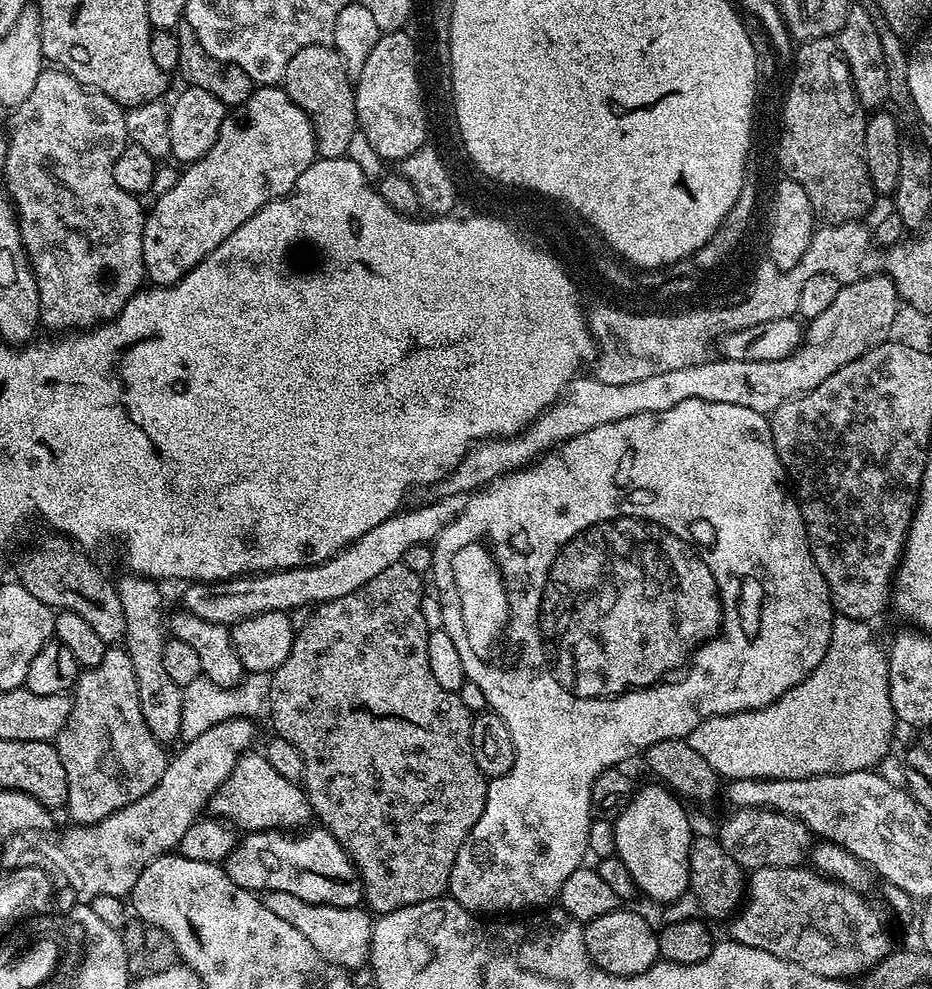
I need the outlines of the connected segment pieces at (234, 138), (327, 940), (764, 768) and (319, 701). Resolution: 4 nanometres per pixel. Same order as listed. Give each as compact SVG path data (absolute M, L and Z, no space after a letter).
M260 86L250 94L250 98L246 98L246 102L235 105L225 115L218 138L214 142L214 146L210 146L208 153L200 160L193 160L180 172L178 182L174 182L174 186L170 186L170 190L166 190L166 194L155 197L156 205L151 209L147 209L144 217L144 233L142 234L142 254L144 255L144 270L147 279L156 286L171 286L178 283L184 275L192 268L198 267L203 260L218 246L222 246L222 242L226 238L230 238L230 234L234 234L234 230L238 230L238 226L242 226L242 222L246 222L254 214L260 212L262 206L266 206L271 200L283 198L296 187L298 178L317 159L316 151L316 135L312 129L312 120L302 111L302 109L284 93L283 87L280 86Z
M266 892L263 893L262 899L266 910L290 922L290 926L294 926L294 930L298 930L298 934L302 934L302 938L306 938L306 942L310 942L310 946L314 946L314 950L318 950L318 954L326 958L326 962L336 964L345 970L365 967L368 964L368 951L372 949L374 923L371 911L360 906L343 908L329 904L315 904L306 902L302 898L294 898L294 894L285 892Z
M837 615L832 621L832 641L822 662L810 673L798 686L786 690L774 701L764 708L755 708L749 712L731 712L725 716L711 716L702 721L688 737L687 742L710 762L710 766L716 771L716 775L725 781L733 780L801 780L807 776L826 776L838 772L863 772L877 767L876 763L888 752L888 743L892 740L892 731L898 728L898 721L892 703L890 702L890 690L888 689L888 652L876 641L872 633L873 625L867 620L855 620L849 616Z
M401 562L382 570L378 578L370 578L366 586L358 586L354 594L345 594L342 598L315 605L311 609L312 616L310 612L304 623L299 625L289 656L271 673L268 686L266 708L269 713L272 711L271 731L286 738L286 742L294 742L294 746L298 746L298 754L302 754L304 763L302 787L308 793L312 815L327 828L352 859L353 866L364 882L367 907L376 914L408 908L411 904L421 904L427 900L438 900L447 893L458 850L462 850L470 830L474 830L474 822L482 818L482 810L488 797L488 780L482 770L478 770L476 750L472 742L474 714L457 693L442 690L434 673L430 671L430 657L426 655L430 625L424 617L424 584L420 580L423 580L421 573L410 570Z

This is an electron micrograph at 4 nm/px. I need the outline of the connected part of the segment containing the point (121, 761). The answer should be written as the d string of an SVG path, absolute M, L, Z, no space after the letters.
M109 646L98 666L81 671L72 696L70 718L54 743L68 778L66 813L73 820L73 825L98 824L110 814L138 802L138 798L150 794L154 786L158 786L170 756L164 753L165 745L154 738L150 726L146 726L138 696L138 678L134 674L134 662L130 662L127 648Z

